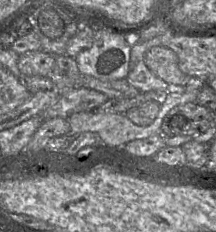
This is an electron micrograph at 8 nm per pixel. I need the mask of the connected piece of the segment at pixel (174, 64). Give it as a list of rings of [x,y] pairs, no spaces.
[[[154,46],[144,56],[144,62],[150,71],[171,85],[184,85],[189,78],[178,64],[176,53],[166,46]]]

